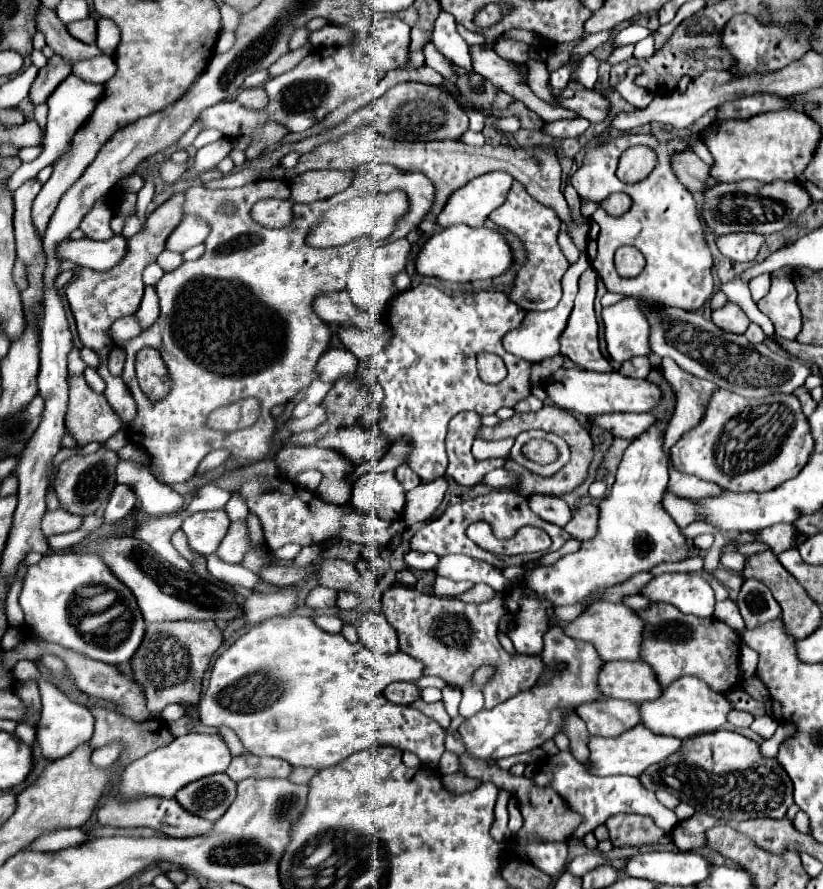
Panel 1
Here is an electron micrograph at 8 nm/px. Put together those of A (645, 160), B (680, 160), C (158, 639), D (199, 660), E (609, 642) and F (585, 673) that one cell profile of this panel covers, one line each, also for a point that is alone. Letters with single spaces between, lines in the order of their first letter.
A
B
C D
E
F

